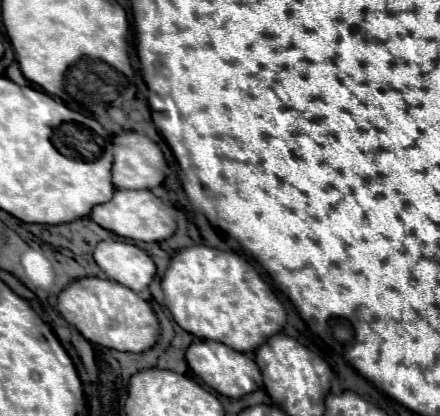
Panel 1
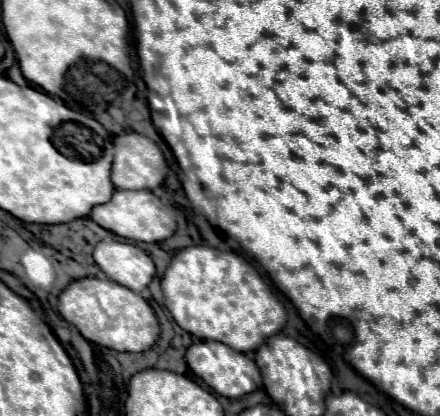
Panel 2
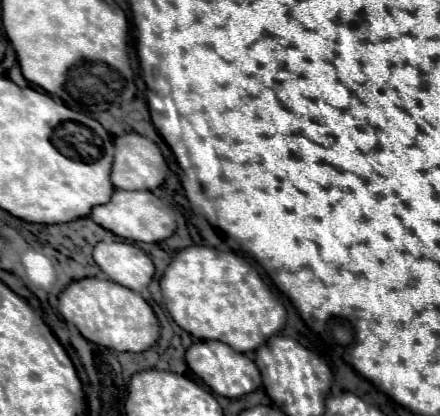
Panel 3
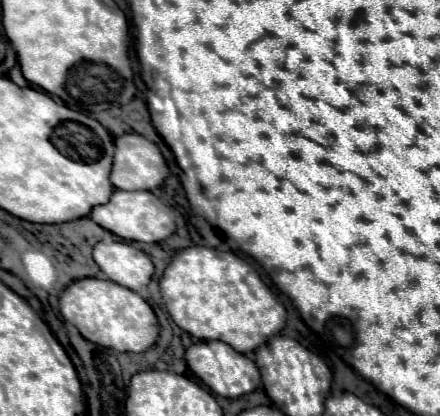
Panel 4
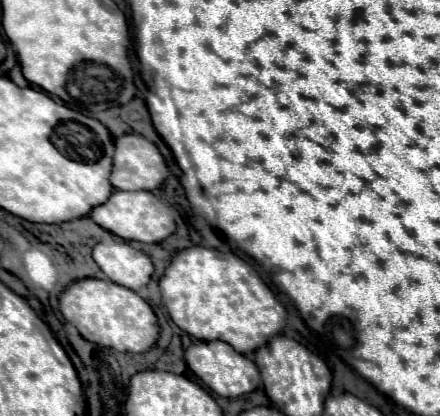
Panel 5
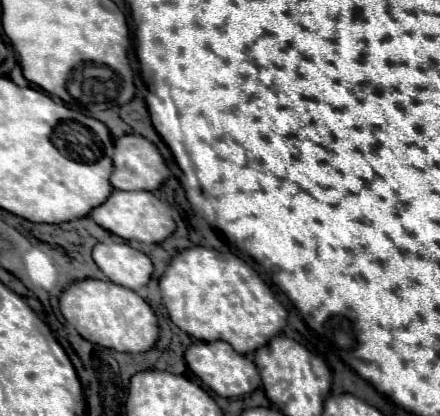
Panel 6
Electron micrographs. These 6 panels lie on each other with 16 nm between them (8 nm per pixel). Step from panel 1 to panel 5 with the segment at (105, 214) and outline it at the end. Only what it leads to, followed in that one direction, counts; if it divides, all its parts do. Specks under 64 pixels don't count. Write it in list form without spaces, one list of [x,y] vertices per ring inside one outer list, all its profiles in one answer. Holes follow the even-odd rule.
[[[114,190],[106,204],[100,204],[90,212],[90,218],[104,230],[108,230],[124,240],[138,240],[138,242],[146,242],[146,244],[162,242],[176,230],[176,222],[174,222],[170,208],[164,206],[160,202],[160,198],[156,198],[152,192]]]

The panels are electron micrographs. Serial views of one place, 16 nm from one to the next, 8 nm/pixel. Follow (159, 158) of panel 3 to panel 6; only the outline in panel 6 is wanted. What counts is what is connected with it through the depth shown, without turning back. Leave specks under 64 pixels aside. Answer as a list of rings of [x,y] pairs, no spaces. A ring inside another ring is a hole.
[[[126,134],[116,140],[114,170],[110,176],[110,182],[116,190],[156,190],[168,176],[170,170],[166,168],[162,154],[150,140],[138,134]]]

